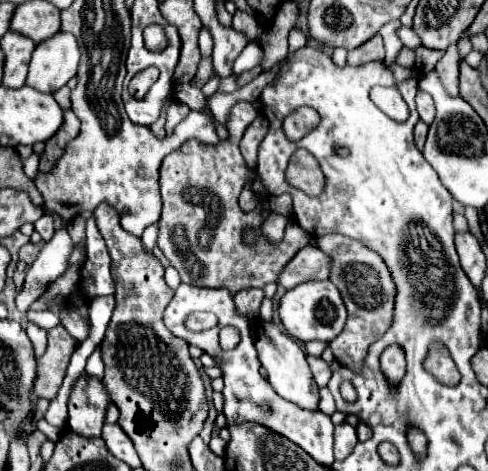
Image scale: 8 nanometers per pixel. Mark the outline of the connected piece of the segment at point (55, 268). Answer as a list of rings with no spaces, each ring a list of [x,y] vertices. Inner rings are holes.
[[[67,230],[54,234],[50,242],[44,244],[30,272],[26,274],[26,282],[22,292],[16,296],[18,312],[26,314],[30,304],[50,286],[58,276],[62,276],[68,268],[68,256],[74,250],[73,242]]]

